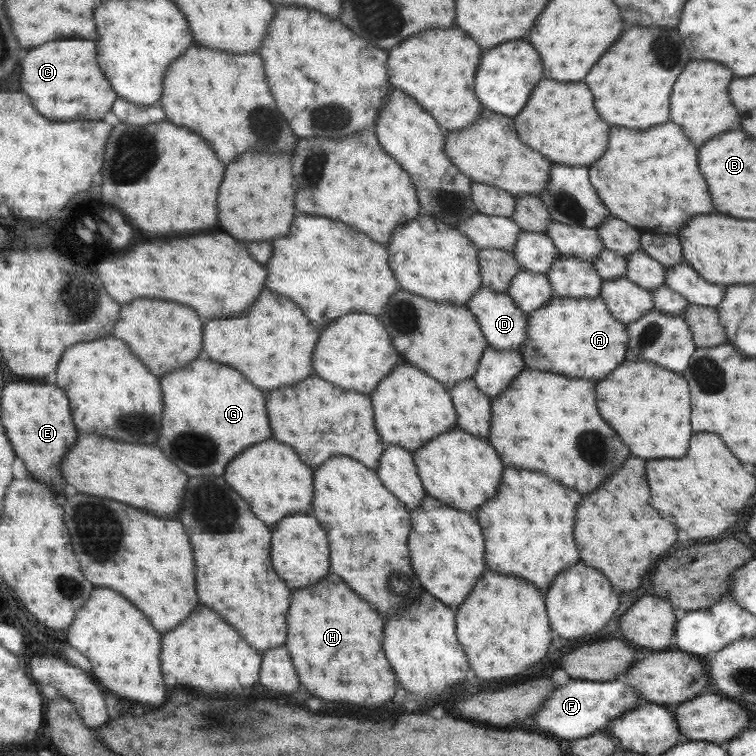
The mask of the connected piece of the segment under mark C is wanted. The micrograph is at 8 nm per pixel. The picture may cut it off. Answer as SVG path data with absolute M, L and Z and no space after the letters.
M56 40L38 46L22 60L22 90L32 94L34 108L56 122L100 120L111 112L116 92L110 88L96 62L96 42L92 40Z

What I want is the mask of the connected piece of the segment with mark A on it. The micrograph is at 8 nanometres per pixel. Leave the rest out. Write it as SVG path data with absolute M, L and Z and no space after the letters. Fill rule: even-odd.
M554 294L543 307L528 314L527 336L518 351L530 369L598 382L626 360L628 344L627 325L611 313L601 296L570 298Z

